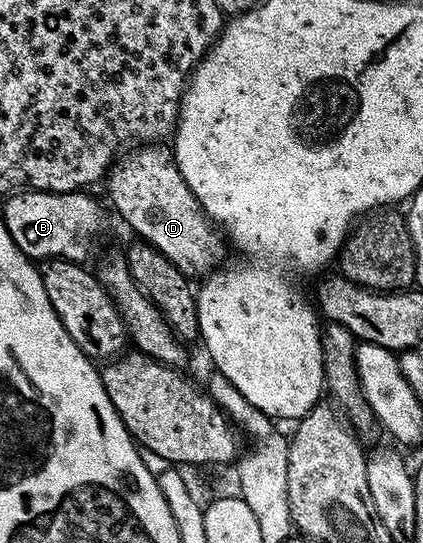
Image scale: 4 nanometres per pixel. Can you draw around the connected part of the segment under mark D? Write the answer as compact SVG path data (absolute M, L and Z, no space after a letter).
M147 142L131 150L136 152L128 151L122 158L116 159L105 177L107 192L111 195L111 204L115 207L116 214L136 232L134 235L138 239L152 244L158 252L165 254L165 258L169 258L169 262L173 262L173 266L177 266L177 270L181 270L183 276L203 278L224 263L223 255L229 252L229 248L224 237L217 231L216 225L203 211L193 190L189 190L173 158L172 149L163 147L167 146L159 142Z

